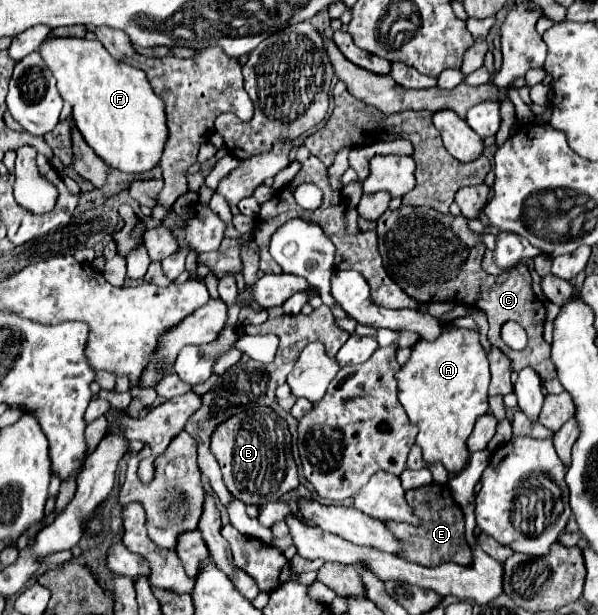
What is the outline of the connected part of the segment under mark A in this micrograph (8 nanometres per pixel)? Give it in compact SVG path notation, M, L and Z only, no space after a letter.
M445 329L437 341L419 339L411 347L411 357L397 373L399 401L409 419L419 427L417 445L423 449L425 463L441 461L449 473L459 473L469 453L465 441L475 421L487 413L489 361L479 343L479 333L469 329Z

